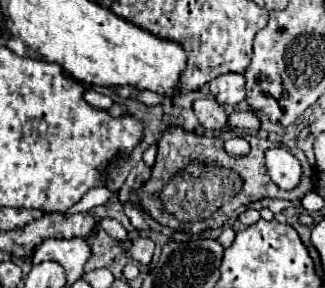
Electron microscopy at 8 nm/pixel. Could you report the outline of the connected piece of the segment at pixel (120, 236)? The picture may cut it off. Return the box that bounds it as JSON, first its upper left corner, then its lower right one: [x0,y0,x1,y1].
[100,217,128,243]

